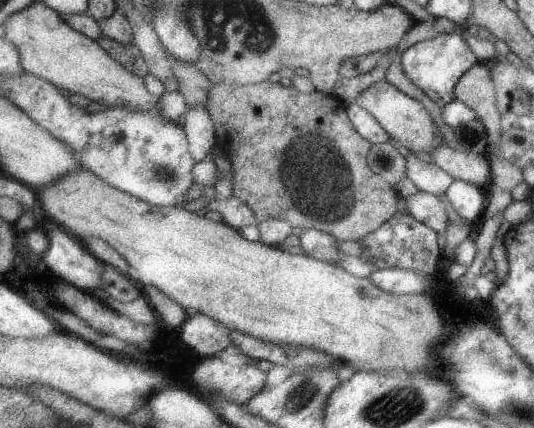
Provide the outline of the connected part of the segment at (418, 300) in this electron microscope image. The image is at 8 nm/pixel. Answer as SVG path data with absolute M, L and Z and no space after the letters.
M85 167L79 168L67 173L55 183L43 186L37 190L39 199L42 202L44 211L48 213L47 217L52 219L67 230L71 235L80 239L86 237L94 237L102 239L112 245L129 263L131 267L139 273L138 285L154 285L166 293L171 299L180 303L186 310L195 311L195 313L204 313L213 319L224 323L229 329L241 330L243 333L253 334L255 337L264 339L268 342L277 342L281 345L305 346L308 348L323 350L325 353L333 353L333 357L337 357L343 364L351 365L355 372L367 371L385 371L403 370L409 373L416 371L435 371L435 363L433 363L433 347L437 343L441 343L445 338L443 331L443 323L441 317L437 314L433 301L429 297L421 294L392 294L381 291L375 287L368 278L358 278L350 274L343 268L332 264L331 262L323 262L306 256L305 254L289 254L281 247L273 247L265 245L261 241L249 241L241 234L241 230L234 228L232 225L224 221L212 221L209 217L197 215L196 212L188 211L179 206L156 206L150 204L144 199L134 196L132 193L119 189L117 186L111 185L105 178L99 177L93 170Z

